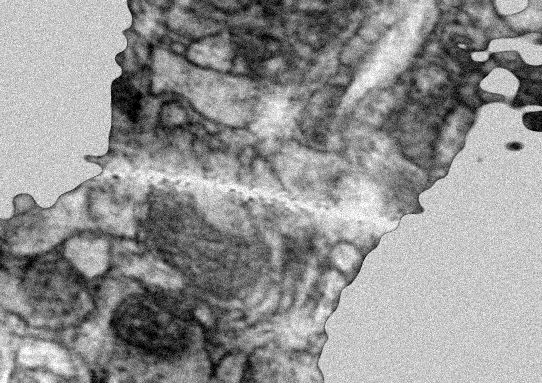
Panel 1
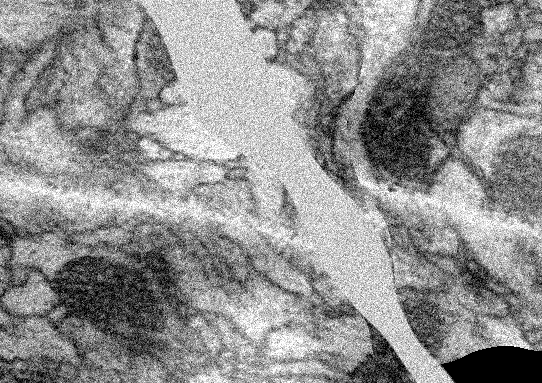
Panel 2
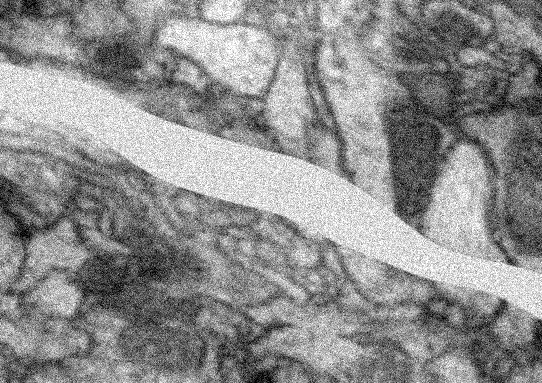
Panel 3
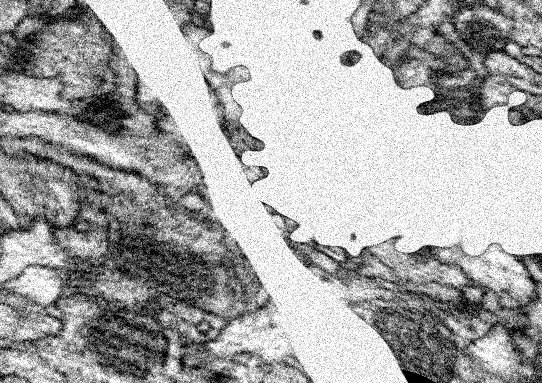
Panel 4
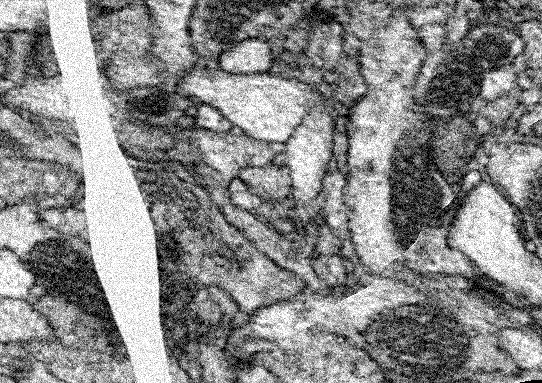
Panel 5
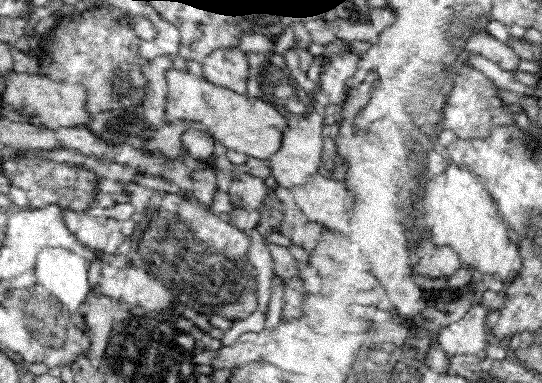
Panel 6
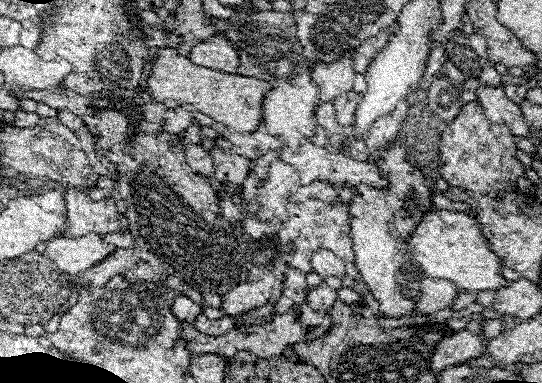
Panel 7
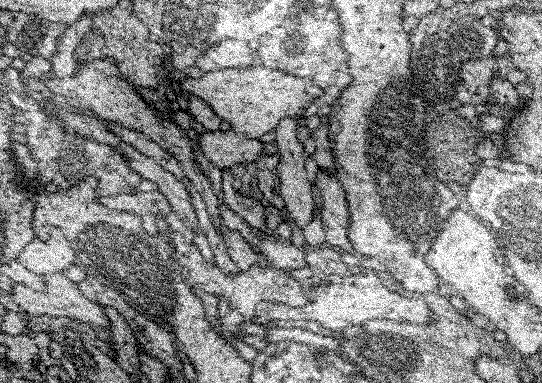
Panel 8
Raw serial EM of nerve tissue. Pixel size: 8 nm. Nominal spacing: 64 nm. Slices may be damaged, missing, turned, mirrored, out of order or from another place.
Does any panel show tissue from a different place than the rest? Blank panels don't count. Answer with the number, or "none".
none

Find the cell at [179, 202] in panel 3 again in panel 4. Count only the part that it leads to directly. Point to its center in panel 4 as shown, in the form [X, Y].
[192, 200]

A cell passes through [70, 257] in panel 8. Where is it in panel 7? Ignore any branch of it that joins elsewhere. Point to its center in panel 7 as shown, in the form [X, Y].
[76, 256]

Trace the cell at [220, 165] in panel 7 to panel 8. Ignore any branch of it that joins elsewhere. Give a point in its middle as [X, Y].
[264, 181]

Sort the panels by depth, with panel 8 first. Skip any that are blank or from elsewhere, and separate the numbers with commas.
8, 2, 5, 3, 4, 6, 1, 7

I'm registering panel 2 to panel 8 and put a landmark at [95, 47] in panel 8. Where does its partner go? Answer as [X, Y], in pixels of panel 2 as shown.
[54, 87]

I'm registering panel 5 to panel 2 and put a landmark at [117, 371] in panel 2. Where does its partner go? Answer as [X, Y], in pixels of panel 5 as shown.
[95, 349]

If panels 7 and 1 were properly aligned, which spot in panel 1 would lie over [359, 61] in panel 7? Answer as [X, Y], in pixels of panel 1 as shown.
[345, 53]

